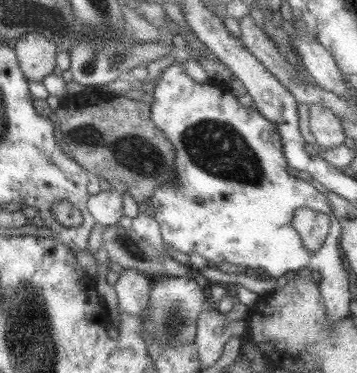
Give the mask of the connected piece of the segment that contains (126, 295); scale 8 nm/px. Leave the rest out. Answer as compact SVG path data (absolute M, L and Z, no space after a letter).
M123 268L112 287L118 299L118 309L132 316L139 315L145 309L151 286L141 272Z

